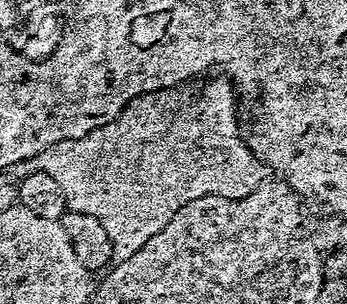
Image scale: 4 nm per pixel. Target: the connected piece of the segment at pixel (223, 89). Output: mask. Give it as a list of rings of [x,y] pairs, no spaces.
[[[205,79],[203,81],[205,84],[201,88],[192,88],[196,86],[161,88],[135,96],[122,110],[122,114],[118,114],[118,118],[114,118],[114,122],[101,128],[95,128],[93,132],[86,134],[80,140],[69,140],[55,148],[48,148],[41,156],[35,156],[30,161],[31,167],[35,171],[50,174],[50,178],[54,178],[54,182],[58,182],[58,190],[62,190],[64,201],[68,203],[71,211],[93,216],[106,228],[106,234],[109,235],[112,243],[112,254],[117,261],[130,258],[130,254],[142,250],[142,246],[146,246],[146,242],[150,242],[150,238],[154,238],[154,234],[158,234],[158,230],[162,230],[166,226],[166,222],[170,222],[170,218],[174,218],[174,214],[178,214],[178,210],[182,210],[182,206],[186,206],[186,202],[194,202],[198,198],[207,196],[221,196],[227,200],[246,198],[246,194],[254,194],[254,190],[258,190],[258,186],[265,183],[264,165],[260,160],[254,158],[252,151],[244,144],[238,119],[238,105],[232,87],[225,79],[219,79]]]

